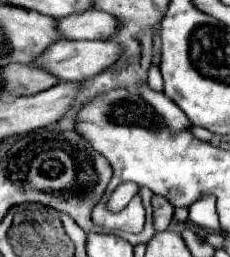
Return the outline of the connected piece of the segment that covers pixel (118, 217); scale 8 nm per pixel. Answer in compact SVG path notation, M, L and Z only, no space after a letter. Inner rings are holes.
M134 197L122 211L110 211L106 207L108 199L102 199L100 205L94 207L94 223L108 227L108 229L120 229L120 231L130 231L130 233L140 233L142 231L142 219L144 219L144 209L140 197Z

